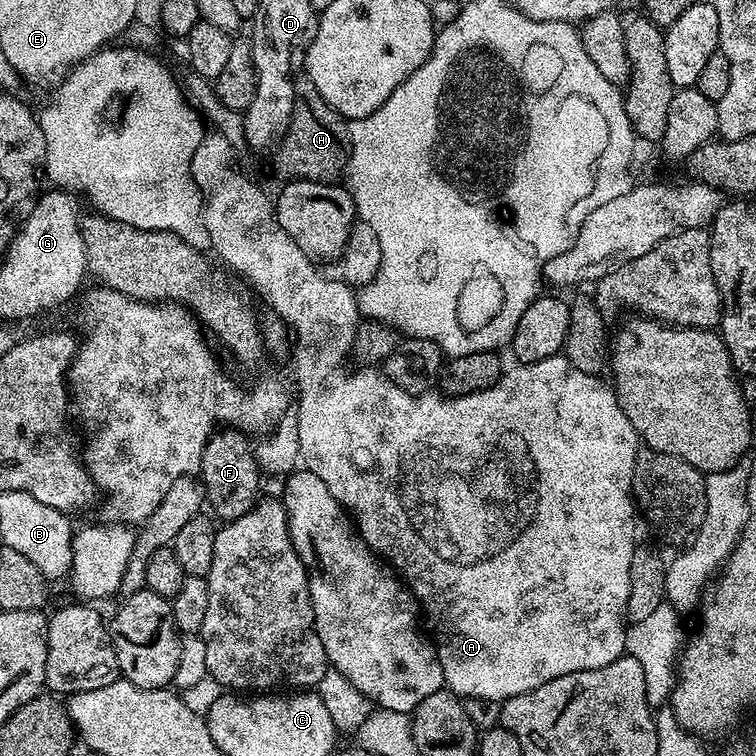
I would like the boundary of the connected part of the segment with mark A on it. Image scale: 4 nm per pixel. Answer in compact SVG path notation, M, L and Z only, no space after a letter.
M205 135L203 139L201 139L198 150L192 156L192 177L195 178L196 183L199 184L202 189L202 195L204 197L204 225L208 231L211 247L213 249L216 247L217 254L220 255L234 271L241 272L246 279L250 280L260 291L264 292L269 302L272 303L273 308L278 312L276 314L290 329L291 335L292 332L296 335L296 388L300 391L300 399L298 399L298 403L296 404L298 408L298 442L300 443L299 459L307 471L318 474L318 478L322 478L322 482L326 482L326 490L330 490L330 494L334 494L336 501L338 501L338 503L345 508L348 515L352 517L360 537L365 540L369 548L376 553L377 557L383 558L395 569L400 579L404 581L408 591L415 596L417 605L419 605L423 615L426 617L427 627L429 624L429 626L440 635L438 638L435 637L434 647L436 649L436 656L442 666L444 688L461 698L486 698L487 700L499 700L503 702L514 698L518 694L526 694L530 690L534 690L554 678L562 678L562 674L574 674L582 670L598 670L602 666L610 666L610 662L614 662L619 656L625 655L624 643L627 638L626 617L628 614L628 599L630 598L630 562L634 558L638 547L638 541L636 541L636 516L638 520L638 509L632 495L632 479L634 478L636 453L640 451L642 441L640 437L636 435L634 426L630 426L630 418L626 418L626 414L622 410L620 399L617 398L613 385L608 382L603 384L603 379L601 379L600 376L582 374L582 370L578 370L578 366L570 366L570 362L563 354L551 356L537 364L520 364L519 366L515 366L516 368L509 367L504 375L500 377L499 382L494 386L490 386L486 390L478 390L478 394L466 394L465 396L449 396L447 394L432 396L433 394L407 392L406 390L402 390L402 386L395 384L389 376L384 375L383 371L376 366L360 366L357 367L357 372L348 372L347 366L344 365L344 359L349 359L349 357L352 356L352 343L356 337L356 329L359 328L362 323L357 293L353 291L349 285L345 284L343 279L335 278L336 280L331 280L330 277L323 276L323 274L316 269L319 267L317 267L314 261L306 254L302 254L302 250L298 250L298 245L294 243L294 238L290 238L290 234L286 234L286 230L282 230L282 226L278 222L273 197L271 195L267 196L250 177L243 176L238 169L232 168L232 144L226 137Z

